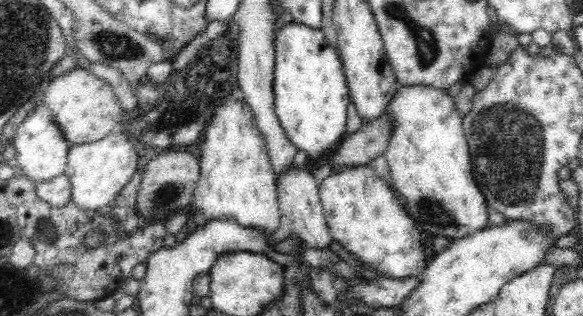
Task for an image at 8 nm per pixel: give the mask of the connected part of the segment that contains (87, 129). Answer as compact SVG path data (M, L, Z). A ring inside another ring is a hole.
M76 67L74 71L70 69L66 75L56 77L46 87L44 103L52 111L57 133L62 135L69 147L104 139L121 123L123 110L113 89L108 82L96 77L86 68Z

